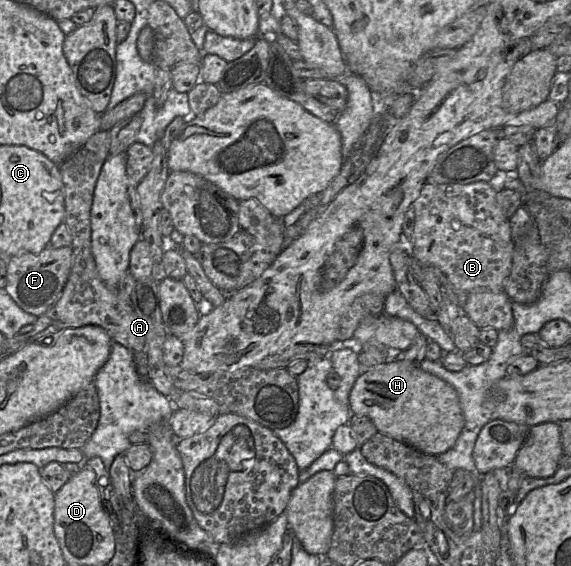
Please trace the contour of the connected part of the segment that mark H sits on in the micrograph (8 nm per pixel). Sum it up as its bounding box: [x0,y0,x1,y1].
[349,360,465,456]

